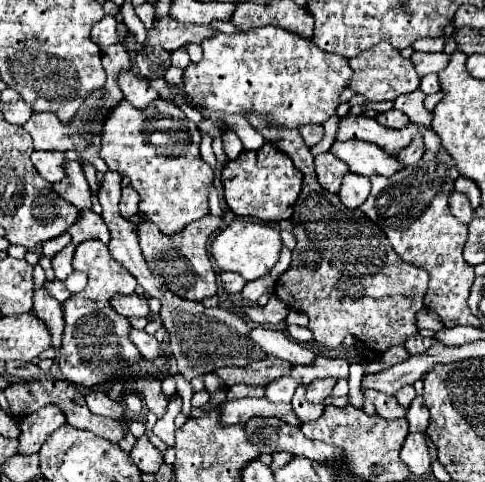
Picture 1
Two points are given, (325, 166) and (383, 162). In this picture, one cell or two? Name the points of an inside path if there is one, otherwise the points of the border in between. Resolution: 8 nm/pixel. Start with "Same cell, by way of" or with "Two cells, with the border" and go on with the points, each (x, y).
Two cells, with the border (330, 151), (330, 153), (345, 161), (345, 164), (348, 164), (349, 172)

